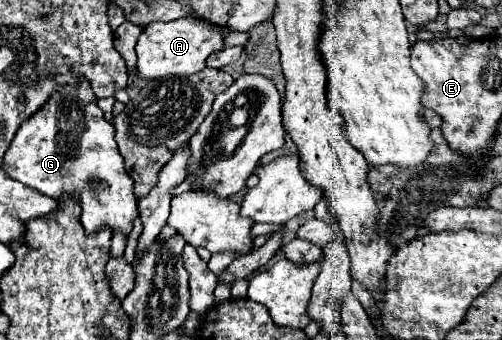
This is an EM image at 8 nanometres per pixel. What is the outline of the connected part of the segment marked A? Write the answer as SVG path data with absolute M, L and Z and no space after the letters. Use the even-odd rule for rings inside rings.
M176 19L170 23L154 23L146 25L138 37L136 45L136 75L142 79L162 79L170 75L194 75L206 67L208 55L222 49L224 35L206 25L200 19Z

